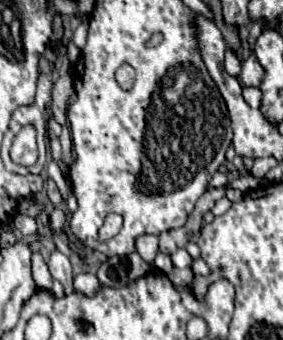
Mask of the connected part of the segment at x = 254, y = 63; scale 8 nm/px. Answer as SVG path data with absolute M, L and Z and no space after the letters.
M249 55L243 63L243 71L241 71L241 81L245 85L253 85L259 87L261 85L261 77L265 77L265 69L261 69L261 63L257 61L255 55Z

